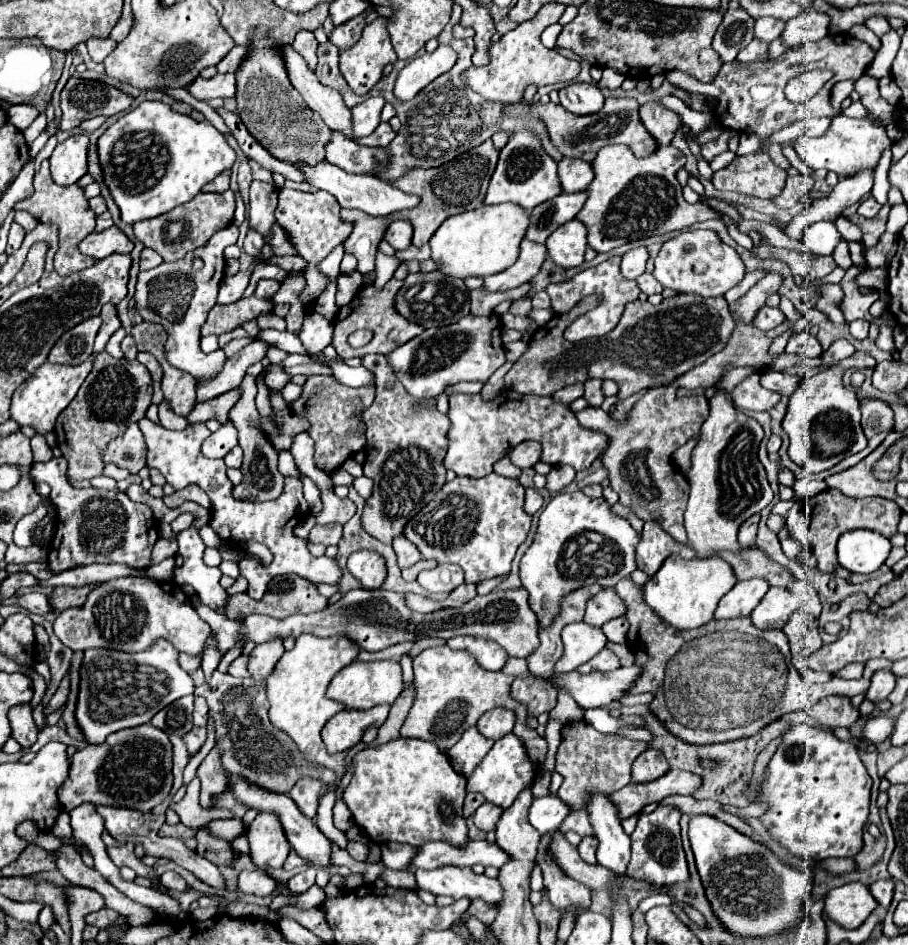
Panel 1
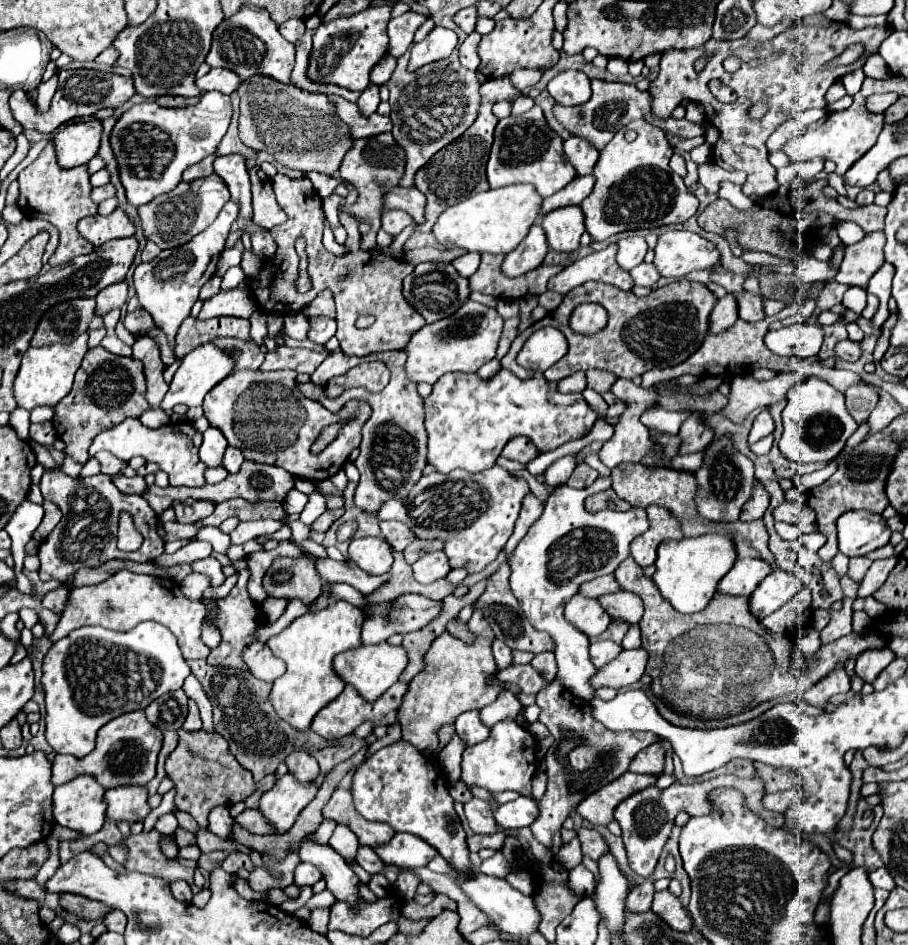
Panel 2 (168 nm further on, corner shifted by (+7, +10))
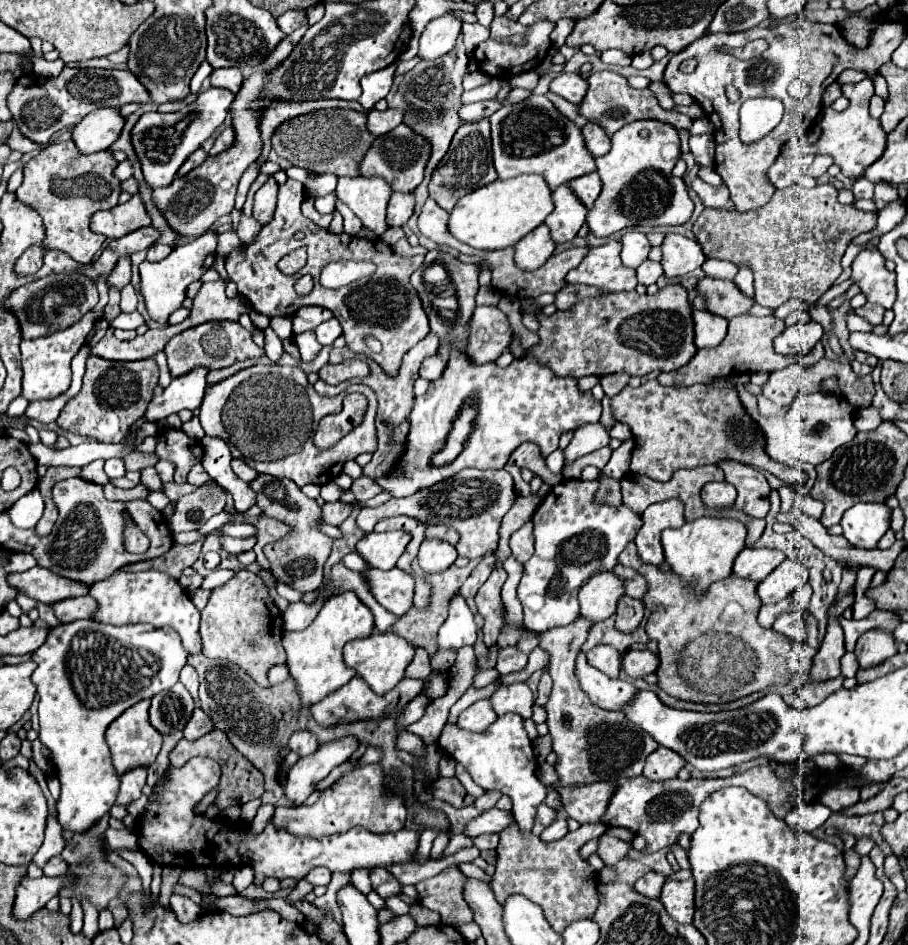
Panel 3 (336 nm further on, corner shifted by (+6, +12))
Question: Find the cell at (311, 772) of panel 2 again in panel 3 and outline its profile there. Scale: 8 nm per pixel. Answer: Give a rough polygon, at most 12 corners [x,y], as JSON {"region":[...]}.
{"region":[[294,732],[288,748],[300,756],[318,748],[314,732]]}

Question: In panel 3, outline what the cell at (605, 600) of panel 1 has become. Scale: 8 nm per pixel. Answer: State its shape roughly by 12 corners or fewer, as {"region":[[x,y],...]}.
{"region":[[624,596],[616,608],[618,632],[634,632],[644,616],[642,600]]}

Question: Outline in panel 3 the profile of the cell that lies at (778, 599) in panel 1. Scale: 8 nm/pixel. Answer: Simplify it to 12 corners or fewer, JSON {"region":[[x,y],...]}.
{"region":[[786,558],[758,584],[762,604],[778,602],[808,582],[808,568]]}

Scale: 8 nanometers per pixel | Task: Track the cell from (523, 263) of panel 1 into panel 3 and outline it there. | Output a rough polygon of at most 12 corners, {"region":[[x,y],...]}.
{"region":[[540,224],[516,244],[516,264],[536,270],[552,256],[548,226]]}

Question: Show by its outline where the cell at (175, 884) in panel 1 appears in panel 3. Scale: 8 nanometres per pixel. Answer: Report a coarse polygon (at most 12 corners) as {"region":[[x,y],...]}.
{"region":[[172,894],[170,906],[178,920],[194,922],[202,908],[186,896]]}

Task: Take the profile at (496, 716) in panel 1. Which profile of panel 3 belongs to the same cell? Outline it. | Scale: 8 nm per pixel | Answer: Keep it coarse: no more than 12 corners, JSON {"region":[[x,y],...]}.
{"region":[[526,684],[500,686],[492,694],[498,716],[532,716],[534,696]]}

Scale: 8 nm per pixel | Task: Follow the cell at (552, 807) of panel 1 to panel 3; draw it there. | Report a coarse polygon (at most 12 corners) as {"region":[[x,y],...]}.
{"region":[[492,808],[464,826],[468,838],[502,832],[514,818]]}

